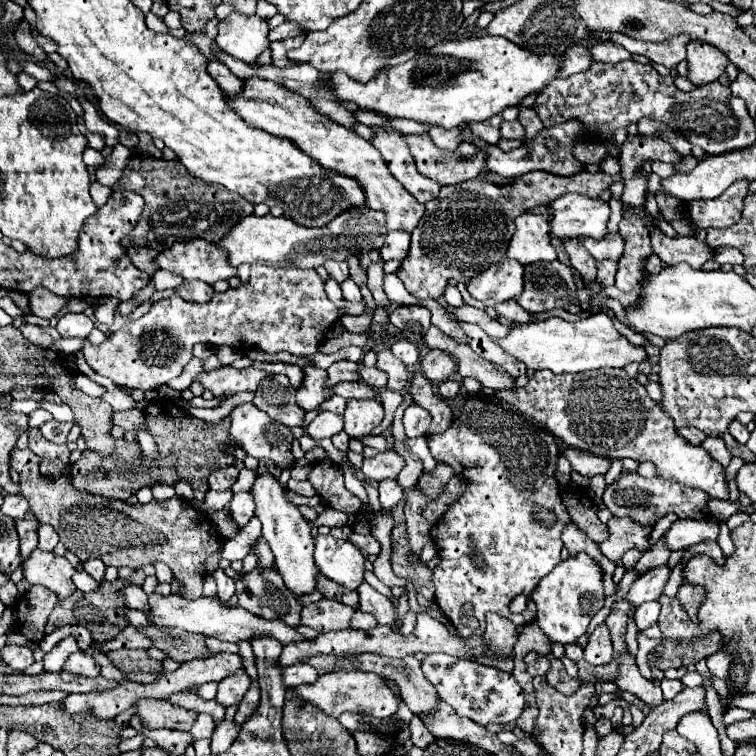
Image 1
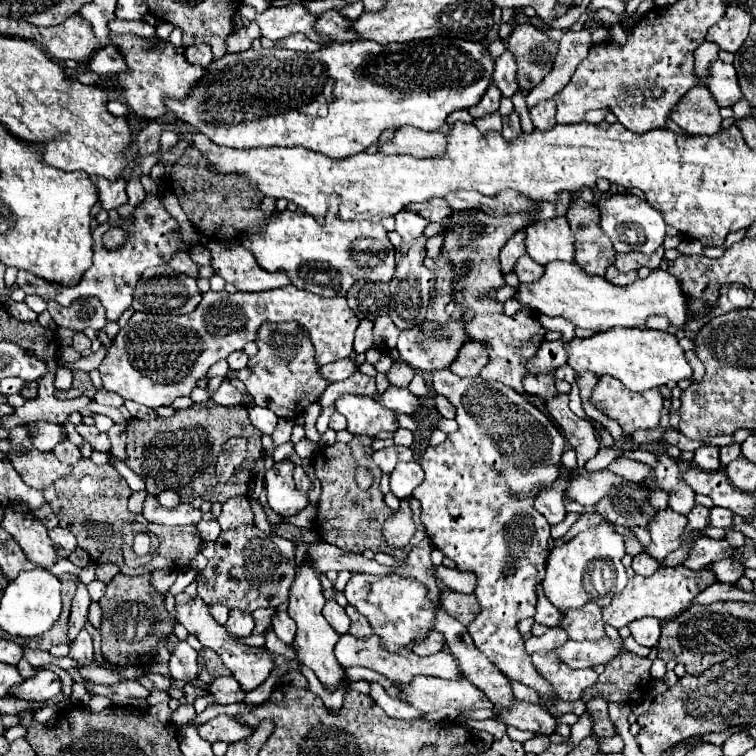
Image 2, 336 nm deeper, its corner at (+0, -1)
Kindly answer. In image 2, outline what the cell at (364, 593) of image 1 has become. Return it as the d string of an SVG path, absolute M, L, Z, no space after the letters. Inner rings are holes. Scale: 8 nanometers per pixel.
M429 630L421 642L413 642L409 648L419 656L429 656L429 654L439 652L443 646L445 646L445 638L441 636L441 632Z

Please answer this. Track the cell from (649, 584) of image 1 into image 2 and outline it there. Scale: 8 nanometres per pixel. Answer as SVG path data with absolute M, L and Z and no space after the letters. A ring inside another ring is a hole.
M699 538L697 542L693 542L689 556L683 560L681 566L689 568L689 570L703 570L707 564L729 558L731 554L733 554L733 548L727 544L727 540Z

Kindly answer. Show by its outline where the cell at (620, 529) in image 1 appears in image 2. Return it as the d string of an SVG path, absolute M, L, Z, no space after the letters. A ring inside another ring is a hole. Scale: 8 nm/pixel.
M671 508L659 510L647 524L651 542L643 550L661 562L669 552L681 546L679 538L685 530L685 524L687 524L687 516L677 516Z

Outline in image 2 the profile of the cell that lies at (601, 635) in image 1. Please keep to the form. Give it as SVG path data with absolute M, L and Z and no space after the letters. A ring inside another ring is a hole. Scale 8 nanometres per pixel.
M589 602L585 608L569 610L563 618L563 630L567 630L571 640L601 640L605 638L605 622L601 608L595 602Z

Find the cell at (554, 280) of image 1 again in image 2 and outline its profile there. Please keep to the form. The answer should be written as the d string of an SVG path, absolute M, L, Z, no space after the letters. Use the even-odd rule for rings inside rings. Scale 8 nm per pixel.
M523 254L521 260L515 266L515 274L517 274L519 282L523 282L523 284L537 282L543 276L543 272L545 272L545 266L541 266L535 260L531 260L529 254Z

